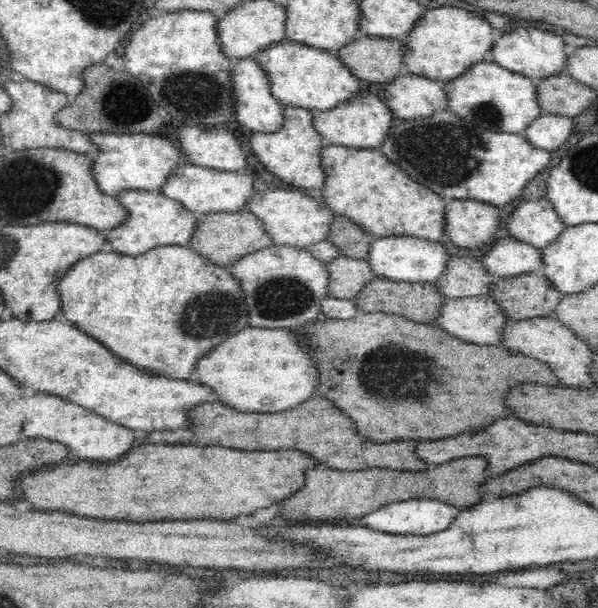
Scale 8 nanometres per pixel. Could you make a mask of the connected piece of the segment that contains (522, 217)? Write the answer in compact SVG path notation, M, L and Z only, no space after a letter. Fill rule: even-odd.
M533 198L518 202L507 228L511 237L543 249L549 246L565 228L549 199Z

